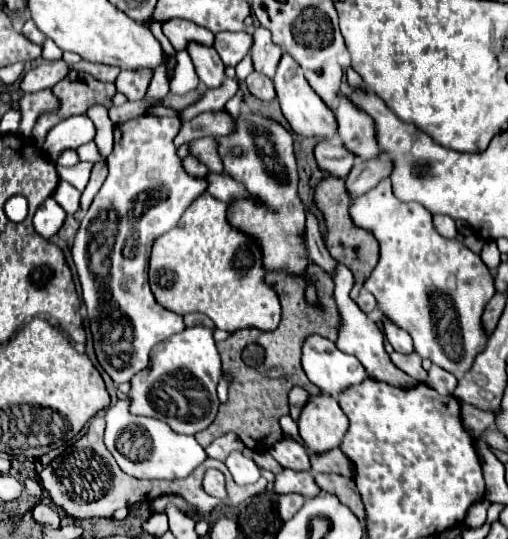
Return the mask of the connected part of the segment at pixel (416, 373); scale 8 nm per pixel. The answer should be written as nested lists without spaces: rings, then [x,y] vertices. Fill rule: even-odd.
[[[392,352],[390,354],[392,362],[396,364],[396,368],[400,368],[402,372],[406,372],[408,376],[412,376],[414,380],[418,382],[424,382],[426,380],[426,370],[422,368],[422,358],[416,354],[416,352],[410,352],[410,354],[402,354],[402,352]]]

